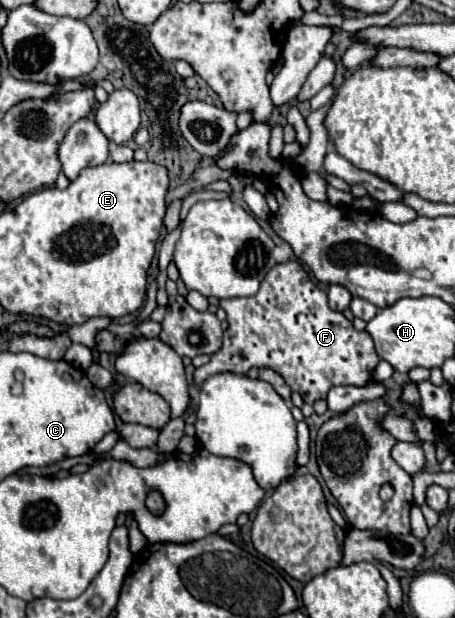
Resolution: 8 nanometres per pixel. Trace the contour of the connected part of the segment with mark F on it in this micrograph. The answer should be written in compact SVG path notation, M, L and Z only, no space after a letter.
M297 261L277 263L261 281L259 293L247 299L225 299L219 303L227 311L227 331L223 335L223 347L211 355L209 363L199 367L193 373L195 387L217 373L237 373L245 375L251 367L269 367L279 373L291 391L297 391L305 403L313 405L317 399L325 399L331 387L337 385L355 385L361 387L371 381L373 371L379 363L379 357L373 347L373 339L367 331L357 331L353 323L329 307L327 293L321 291L307 275L307 271Z

